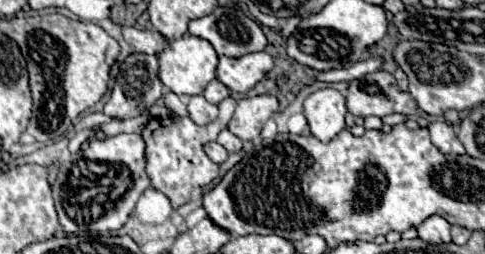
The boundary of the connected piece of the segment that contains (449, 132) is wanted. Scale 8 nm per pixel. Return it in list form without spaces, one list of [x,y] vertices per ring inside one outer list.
[[[433,121],[433,123],[427,125],[427,129],[429,129],[433,145],[439,151],[443,151],[443,153],[457,153],[457,155],[465,153],[461,141],[457,139],[457,135],[455,135],[455,131],[453,131],[453,127],[449,123],[445,123],[445,121]]]

